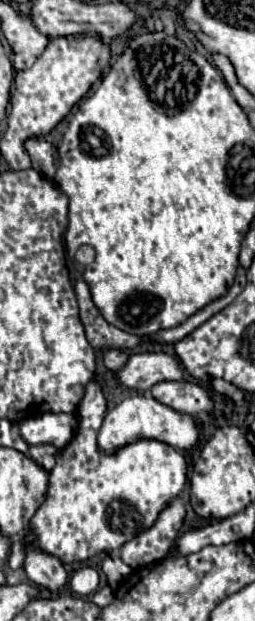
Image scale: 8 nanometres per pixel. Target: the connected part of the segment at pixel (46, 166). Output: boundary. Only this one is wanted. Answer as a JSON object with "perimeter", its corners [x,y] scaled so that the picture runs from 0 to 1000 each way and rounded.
{"perimeter":[[[122,224],[122,227],[98,230],[98,240],[122,250],[129,272],[153,275],[161,282],[176,282],[184,288],[200,288],[216,282],[216,262],[208,262],[208,237],[200,237],[200,230],[184,230],[169,224]]]}

